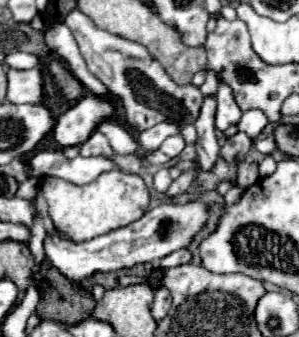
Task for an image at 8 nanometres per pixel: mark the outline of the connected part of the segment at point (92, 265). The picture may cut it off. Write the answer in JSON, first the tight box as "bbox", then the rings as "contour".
{"bbox":[44,200,210,282],"contour":[[[192,200],[188,204],[166,202],[148,210],[140,220],[132,222],[130,226],[112,230],[88,242],[72,242],[68,238],[52,234],[44,238],[46,260],[74,282],[86,276],[92,276],[94,272],[114,272],[122,268],[132,268],[136,264],[160,260],[168,256],[170,252],[188,246],[196,238],[196,234],[208,222],[208,216],[210,216],[208,208],[210,206],[206,202],[198,202],[198,200]]]}

